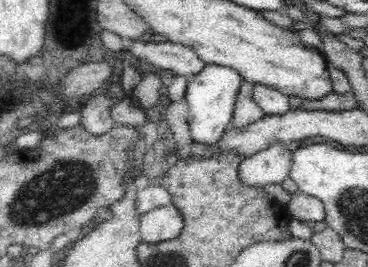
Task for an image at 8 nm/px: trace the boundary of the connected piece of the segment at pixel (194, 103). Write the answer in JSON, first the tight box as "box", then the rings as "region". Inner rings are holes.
{"box":[185,63,244,147],"region":[[[205,63],[204,70],[190,78],[185,94],[188,109],[188,123],[191,127],[193,144],[197,147],[213,147],[222,139],[234,115],[238,92],[244,82],[233,68],[216,67]]]}

